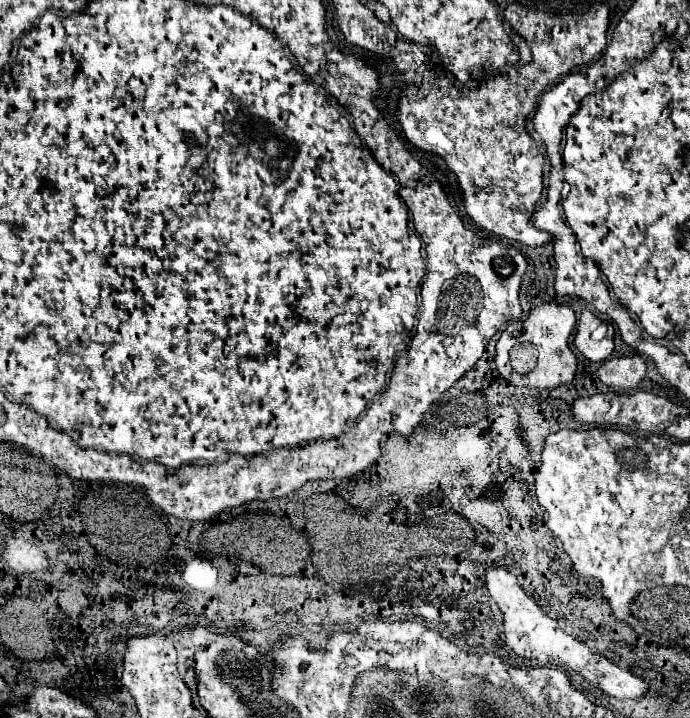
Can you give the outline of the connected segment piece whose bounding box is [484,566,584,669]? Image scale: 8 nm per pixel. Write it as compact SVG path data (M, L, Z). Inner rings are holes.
M496 566L496 568L486 568L484 572L486 578L486 588L490 592L490 596L496 600L498 608L504 614L504 634L506 634L506 644L518 654L518 656L526 656L528 660L534 658L542 658L542 660L560 660L566 666L555 665L562 669L568 668L568 648L572 648L572 644L584 644L582 640L566 634L560 624L550 618L532 596L524 596L524 588L520 588L520 582L516 582L516 576L512 576L512 572L506 570L506 566Z

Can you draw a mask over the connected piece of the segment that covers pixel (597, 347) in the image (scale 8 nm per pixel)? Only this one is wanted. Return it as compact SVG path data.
M583 310L574 336L574 346L590 362L604 362L614 351L614 325L600 320L590 310Z

